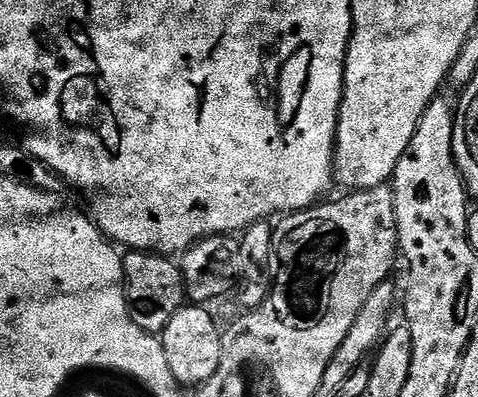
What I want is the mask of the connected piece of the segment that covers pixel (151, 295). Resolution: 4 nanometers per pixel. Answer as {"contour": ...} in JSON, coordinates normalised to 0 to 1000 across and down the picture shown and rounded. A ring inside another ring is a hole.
{"contour":[[[268,632],[255,647],[257,668],[257,738],[266,753],[266,778],[295,821],[295,831],[318,841],[337,841],[345,821],[354,821],[354,801],[370,791],[370,781],[387,766],[387,718],[383,680],[372,662],[366,665],[356,642],[339,635]]]}

